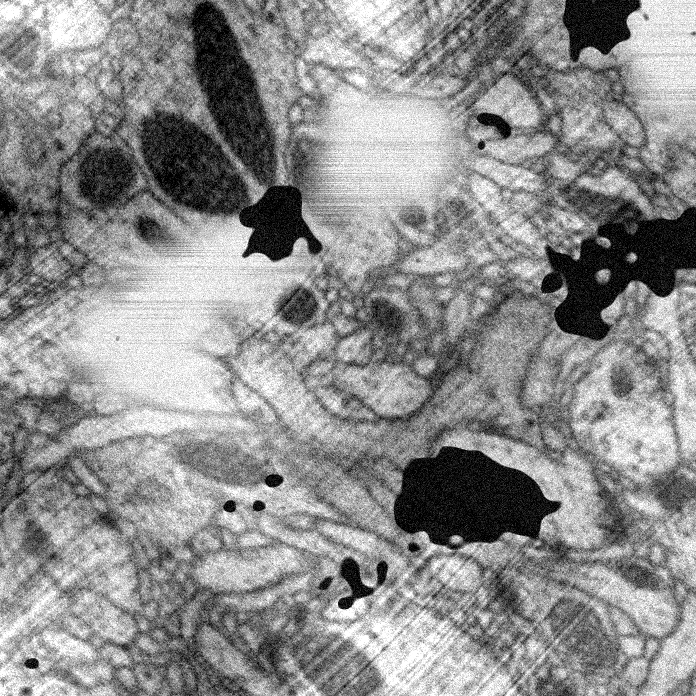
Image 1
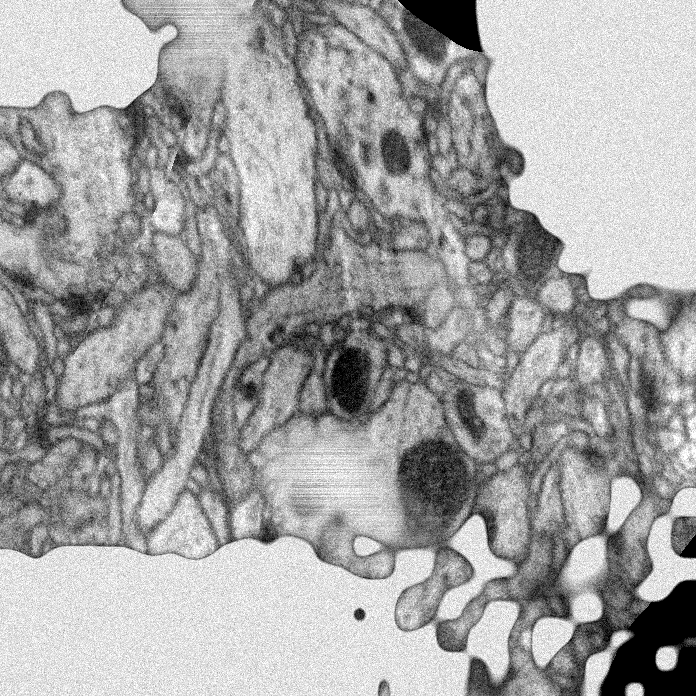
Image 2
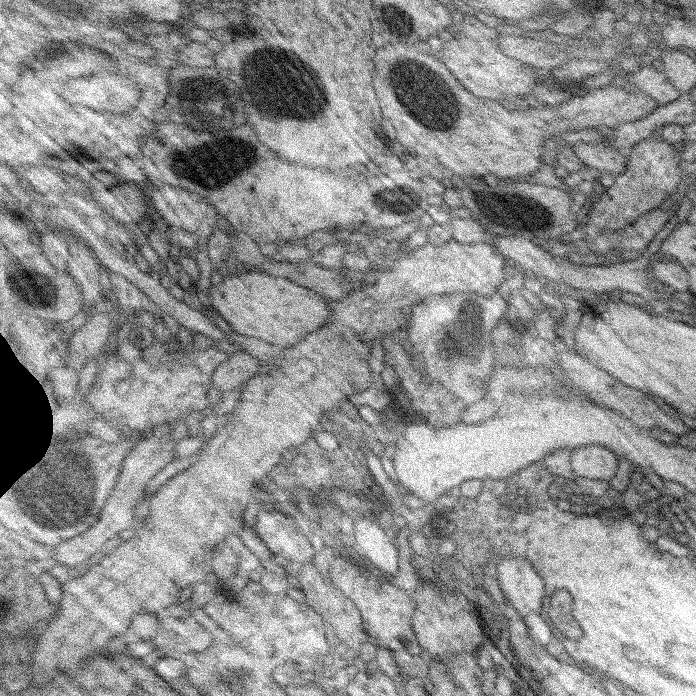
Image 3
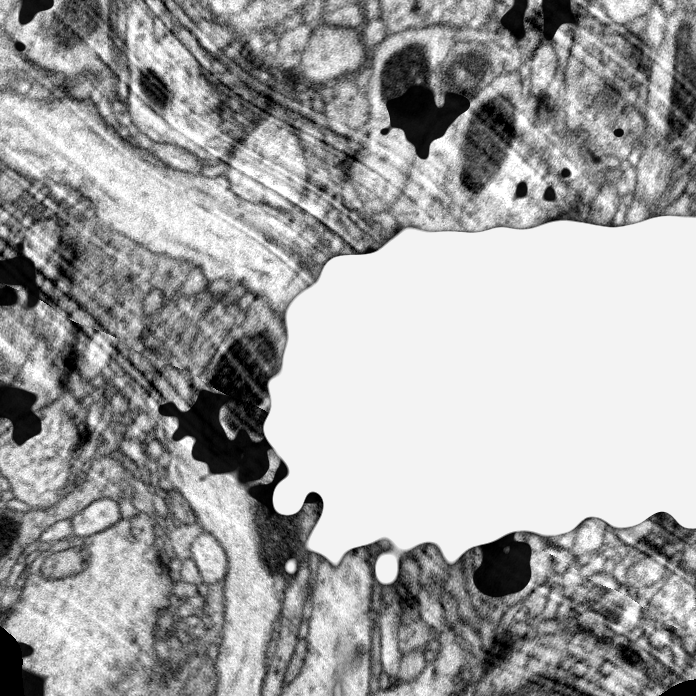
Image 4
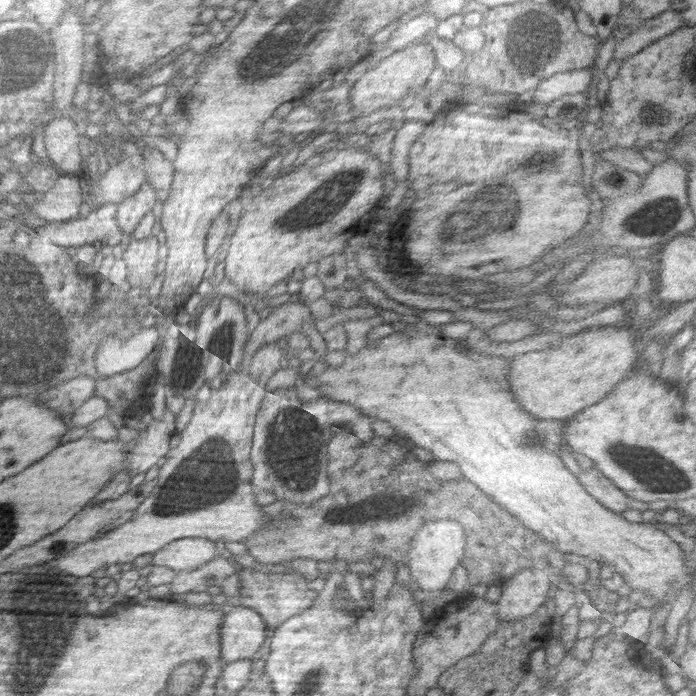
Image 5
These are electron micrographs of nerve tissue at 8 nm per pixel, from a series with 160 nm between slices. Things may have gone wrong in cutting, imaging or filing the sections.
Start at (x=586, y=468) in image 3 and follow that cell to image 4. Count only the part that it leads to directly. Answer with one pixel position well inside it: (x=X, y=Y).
(x=209, y=557)

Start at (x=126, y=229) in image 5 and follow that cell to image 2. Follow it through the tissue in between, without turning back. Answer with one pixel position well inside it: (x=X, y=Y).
(x=526, y=316)

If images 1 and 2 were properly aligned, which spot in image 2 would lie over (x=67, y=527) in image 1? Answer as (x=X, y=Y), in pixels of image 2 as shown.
(x=7, y=534)

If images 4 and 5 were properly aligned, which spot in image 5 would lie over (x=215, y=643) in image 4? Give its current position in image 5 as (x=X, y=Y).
(x=93, y=580)

